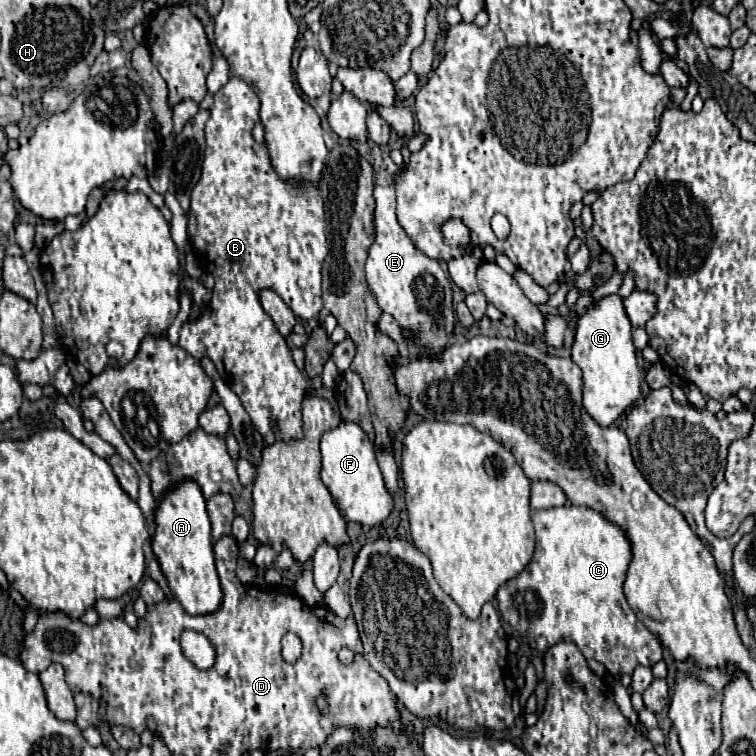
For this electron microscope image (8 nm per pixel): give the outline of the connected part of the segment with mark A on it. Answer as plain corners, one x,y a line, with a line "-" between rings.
179,484
175,492
163,496
163,500
157,504
155,534
151,546
171,592
187,614
205,616
219,610
223,590
215,568
211,522
207,516
205,498
199,488
195,488
195,484

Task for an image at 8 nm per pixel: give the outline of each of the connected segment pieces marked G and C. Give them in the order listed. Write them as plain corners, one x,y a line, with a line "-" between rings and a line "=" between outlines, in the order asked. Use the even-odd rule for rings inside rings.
615,294
601,298
595,310
589,310
579,318
575,328
571,358
583,372
583,406
589,416
605,428
613,426
625,410
641,400
641,370
631,334
633,328
627,320
623,300
=
565,504
549,510
535,510
533,526
537,536
533,560
515,580
507,582
497,592
501,618
509,618
517,634
525,642
529,642
529,646
537,652
545,652
553,646
553,638
549,638
551,626
551,632
555,634
555,644
575,642
575,646
587,660
595,658
613,676
633,674
635,666
655,666
663,658
663,648
657,638
637,620
623,594
623,582
627,578
627,568
633,558
631,542
625,530
607,520
601,512
575,504

